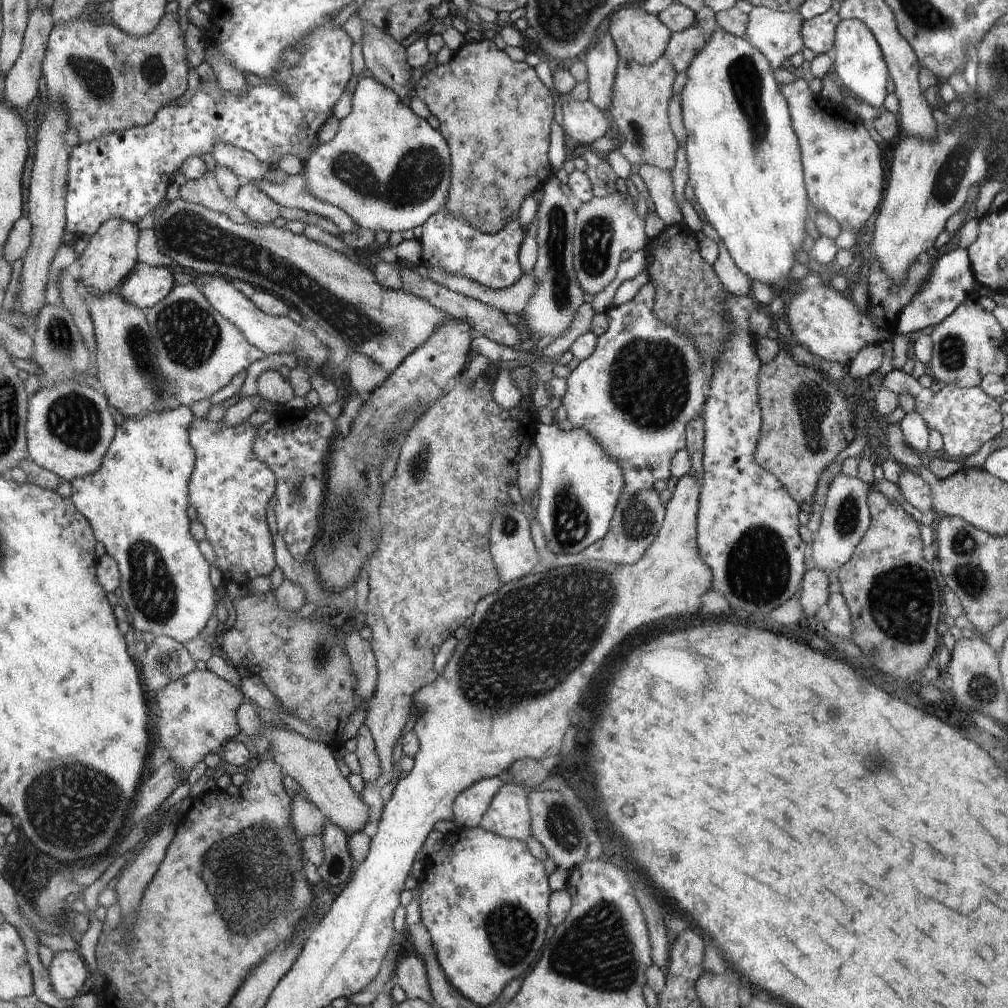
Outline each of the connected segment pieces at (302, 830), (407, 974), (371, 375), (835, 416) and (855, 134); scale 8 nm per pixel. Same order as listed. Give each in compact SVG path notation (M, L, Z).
M291 793L291 823L297 839L313 837L322 834L327 818L322 811L310 800L302 800L297 794Z
M406 956L396 964L395 984L404 990L408 999L420 999L429 1005L434 1002L425 962L416 956Z
M355 352L351 355L350 367L346 374L358 392L371 393L377 386L382 386L389 372L369 356Z
M780 351L773 362L761 363L758 392L762 426L753 454L754 462L778 478L799 506L802 503L811 505L820 473L856 438L855 430L859 424L855 407L844 399L832 382L828 382L826 376L798 364L797 358L785 351Z
M804 80L782 83L779 87L787 100L792 128L798 139L809 201L816 210L839 224L841 231L835 239L836 246L851 249L882 202L883 151L860 118L845 105L814 93Z

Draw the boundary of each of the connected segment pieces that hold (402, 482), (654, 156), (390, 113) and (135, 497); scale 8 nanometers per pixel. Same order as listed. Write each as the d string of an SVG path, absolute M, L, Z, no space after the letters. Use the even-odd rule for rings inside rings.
M481 374L474 383L467 376L458 375L447 392L420 417L420 420L404 436L404 440L400 444L400 454L395 473L383 486L386 494L383 496L382 510L379 510L382 525L381 541L365 568L367 570L367 581L369 582L366 622L368 628L372 631L369 643L377 664L376 692L373 701L368 704L368 710L366 710L365 725L370 729L377 755L381 762L381 774L373 783L364 783L364 790L360 794L360 798L370 807L368 823L374 822L376 824L380 820L384 806L384 802L380 797L380 790L392 780L392 775L397 769L392 764L392 749L400 736L400 732L408 722L410 708L413 704L413 694L419 688L429 685L437 679L438 674L434 669L435 655L432 648L440 646L447 638L454 636L455 630L474 614L477 602L486 595L497 591L503 585L489 551L489 532L494 517L499 514L499 509L511 503L514 504L510 499L510 495L508 495L508 490L510 490L512 484L517 484L517 466L534 444L535 428L539 420L534 413L530 412L530 406L532 406L532 402L528 407L521 407L519 404L511 409L504 409L492 398L492 386L486 381L484 374Z
M624 5L612 15L608 31L614 41L619 64L613 84L613 103L608 112L610 112L609 120L619 136L616 148L620 149L620 152L631 164L647 164L665 171L675 172L675 152L679 149L679 142L670 128L667 110L670 97L673 95L672 84L674 84L677 70L663 55L671 32L656 15L647 13L643 8L632 8L631 5Z
M360 77L353 92L352 112L339 123L337 135L306 160L306 186L322 202L341 208L354 222L374 231L402 232L422 226L447 201L451 187L451 156L438 128L416 114L407 101L374 78Z
M180 405L178 408L166 411L165 413L158 412L141 419L125 419L119 427L117 426L113 441L110 443L104 460L101 462L102 466L93 475L72 481L72 496L69 498L72 504L82 513L82 516L90 523L96 540L104 544L106 553L114 558L119 566L121 574L119 584L120 596L126 602L124 609L128 613L133 629L142 630L142 632L152 632L155 636L166 635L182 644L202 632L202 629L208 624L208 619L212 618L212 614L214 614L217 607L216 598L214 598L216 589L212 587L209 579L210 564L202 556L199 543L189 534L191 520L188 519L186 514L188 506L188 481L194 468L194 453L187 437L187 430L193 418L190 407Z

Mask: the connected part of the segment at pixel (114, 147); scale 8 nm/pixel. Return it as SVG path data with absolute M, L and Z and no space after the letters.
M334 15L329 17L329 20L325 22L321 27L317 27L316 30L309 36L303 39L299 47L305 45L306 52L301 53L302 59L300 61L299 66L284 66L282 68L282 80L280 80L279 84L275 80L274 82L270 81L260 81L256 80L253 77L249 77L249 79L245 79L244 83L241 86L247 88L247 94L240 99L234 98L230 96L230 93L224 91L219 85L218 80L216 82L207 82L204 80L200 80L200 85L195 96L184 106L176 106L174 105L174 101L167 103L164 107L162 107L154 116L153 121L144 125L143 127L132 127L129 129L124 129L121 131L113 132L112 134L106 135L101 139L87 141L86 143L80 143L75 147L71 147L69 149L69 169L68 169L68 180L67 180L67 193L65 198L65 213L66 213L66 224L65 224L65 232L72 233L78 237L80 236L92 236L96 234L96 231L104 224L108 219L114 217L115 215L118 218L121 218L123 221L132 223L137 225L146 214L152 212L153 209L158 206L158 203L165 198L165 190L168 190L168 186L173 182L174 172L180 169L182 163L188 157L200 157L205 154L210 154L213 146L218 141L224 141L233 147L251 152L258 160L262 162L268 163L270 166L276 166L278 161L286 154L292 154L292 156L297 156L300 158L302 162L310 156L309 148L311 144L318 139L318 132L322 128L322 125L328 118L331 116L331 112L333 111L333 106L338 102L338 99L344 94L346 91L346 85L348 81L353 76L353 68L352 68L352 57L351 57L351 46L353 45L352 39L348 36L348 33L344 31L343 27L334 27L333 20Z

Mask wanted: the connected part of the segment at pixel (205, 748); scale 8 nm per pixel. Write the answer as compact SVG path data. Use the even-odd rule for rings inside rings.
M196 669L194 672L183 676L177 681L171 682L167 687L156 691L156 704L160 708L160 718L156 720L157 746L164 747L170 752L169 759L172 759L183 774L181 784L186 782L187 778L198 772L196 764L202 762L203 758L210 753L220 754L222 746L230 741L231 738L242 738L239 729L236 711L242 706L246 698L242 691L230 682L216 676L212 671L205 669L203 671Z

